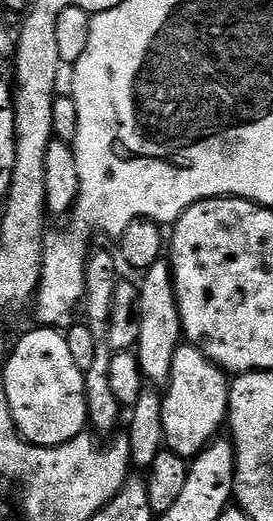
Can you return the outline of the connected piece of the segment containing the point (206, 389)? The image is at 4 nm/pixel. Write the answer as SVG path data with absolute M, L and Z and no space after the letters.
M180 344L177 355L173 355L171 377L167 380L162 394L163 440L166 448L177 455L194 459L202 449L220 436L219 428L224 428L229 407L228 374L203 354L196 345Z

